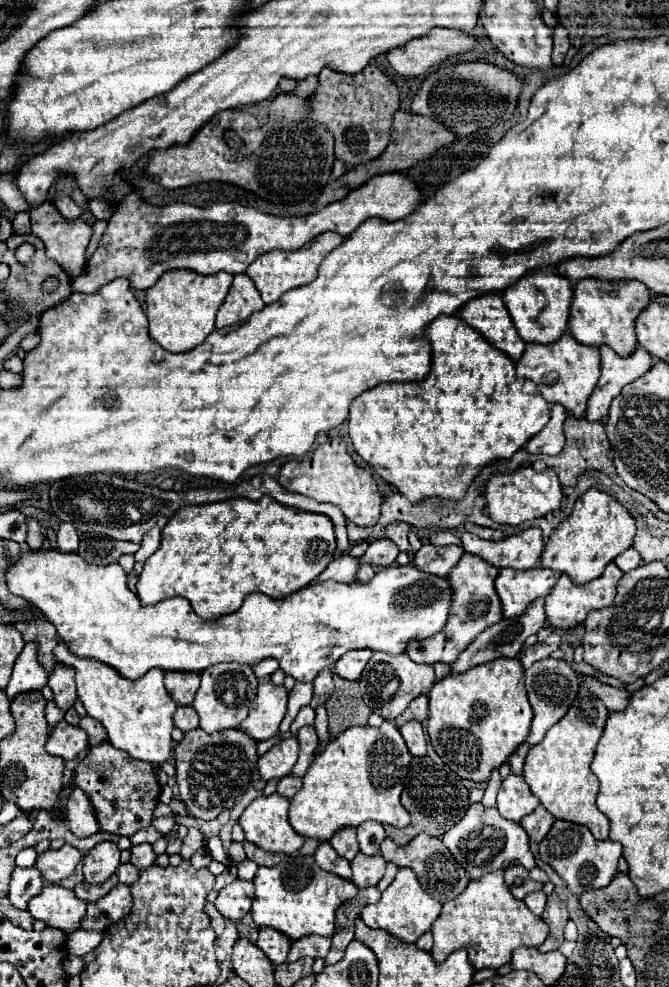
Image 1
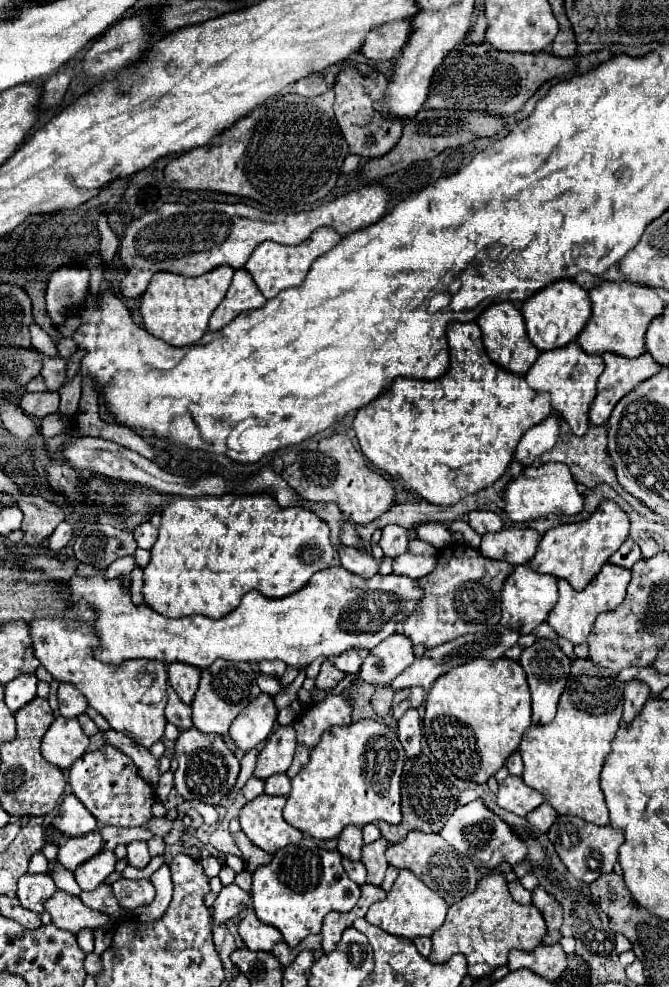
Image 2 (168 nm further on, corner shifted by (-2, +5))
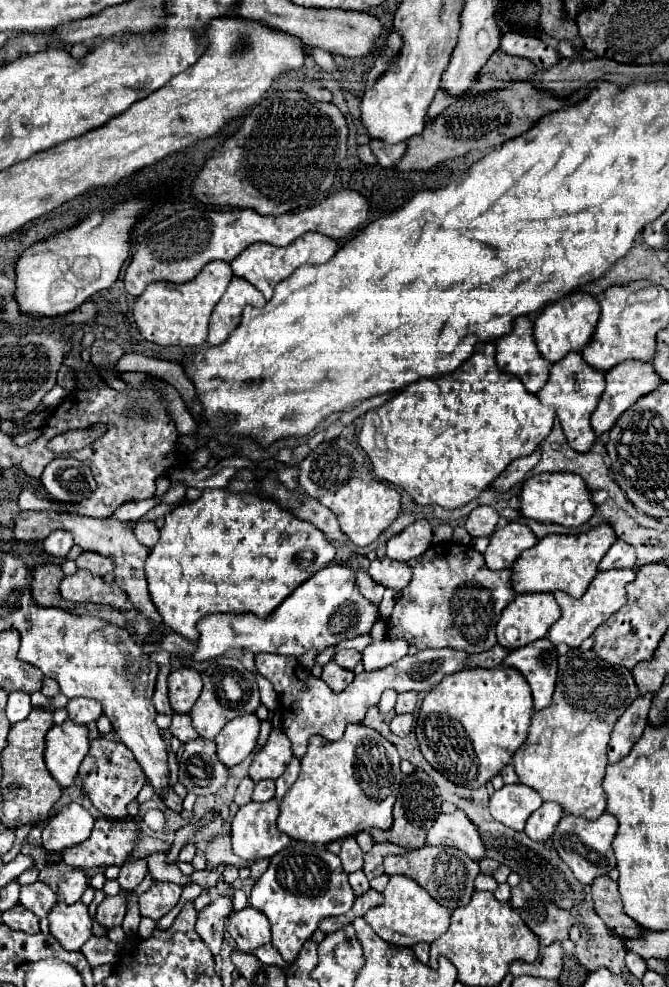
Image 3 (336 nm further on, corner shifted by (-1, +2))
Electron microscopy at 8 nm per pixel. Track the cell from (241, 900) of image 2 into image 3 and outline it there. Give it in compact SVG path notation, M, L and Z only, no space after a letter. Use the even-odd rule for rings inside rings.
M227 896L215 898L207 908L203 908L197 916L195 930L203 938L203 942L209 946L213 956L219 954L221 942L223 942L223 932L225 932L225 922L233 914L233 902Z

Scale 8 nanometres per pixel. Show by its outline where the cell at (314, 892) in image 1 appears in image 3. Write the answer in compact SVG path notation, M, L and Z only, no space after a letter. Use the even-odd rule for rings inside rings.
M293 840L285 850L271 858L267 872L253 886L249 902L269 918L273 932L271 944L287 962L293 962L301 946L317 930L319 920L347 914L355 902L355 894L341 868L339 856L323 846Z

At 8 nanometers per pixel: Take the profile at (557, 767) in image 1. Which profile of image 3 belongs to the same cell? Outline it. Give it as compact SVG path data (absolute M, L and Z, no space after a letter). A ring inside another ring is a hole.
M575 648L575 652L561 656L553 704L547 710L535 712L531 716L529 736L513 756L513 768L519 776L519 782L537 790L545 802L561 804L567 814L597 820L605 812L605 796L601 782L607 766L609 734L617 718L625 712L625 708L633 702L635 696L637 696L635 678L623 666L611 666L599 660L591 650L579 652Z

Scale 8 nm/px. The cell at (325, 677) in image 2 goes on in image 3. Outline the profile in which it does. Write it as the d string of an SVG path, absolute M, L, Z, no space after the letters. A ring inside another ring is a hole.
M331 660L327 666L323 666L321 680L325 680L327 686L329 686L333 692L345 690L345 688L351 684L353 678L355 678L355 674L353 674L351 670L345 670L345 668L337 666L333 660Z

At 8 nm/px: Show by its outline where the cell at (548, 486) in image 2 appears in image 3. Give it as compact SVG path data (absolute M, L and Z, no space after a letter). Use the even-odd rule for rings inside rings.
M543 472L527 478L523 482L519 502L521 516L537 522L553 522L563 526L581 526L595 512L595 504L589 500L589 490L583 478L571 472Z

